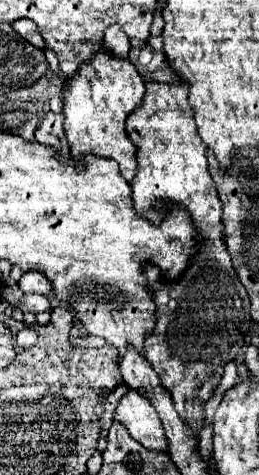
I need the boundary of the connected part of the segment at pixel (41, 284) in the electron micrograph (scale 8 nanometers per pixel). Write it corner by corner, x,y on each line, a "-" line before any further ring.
34,270
22,274
22,278
18,280
18,286
24,294
50,296
50,292
52,292
52,284
46,280
46,276
42,276
42,272
34,272

